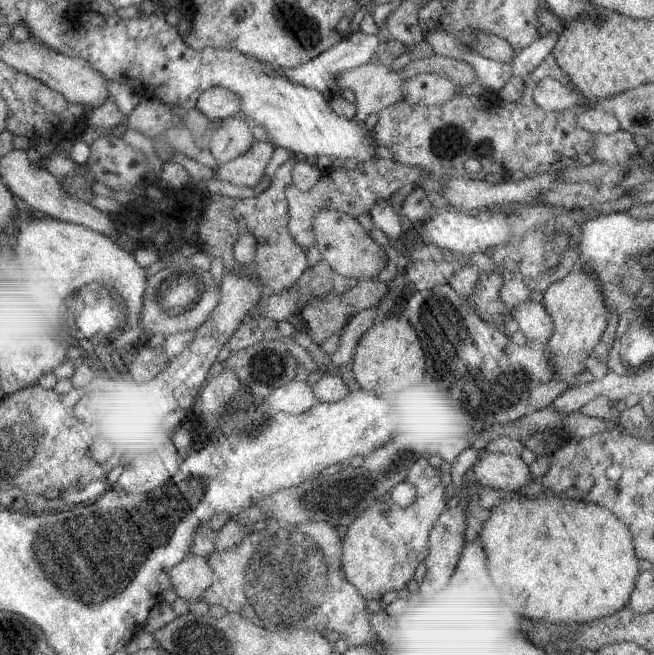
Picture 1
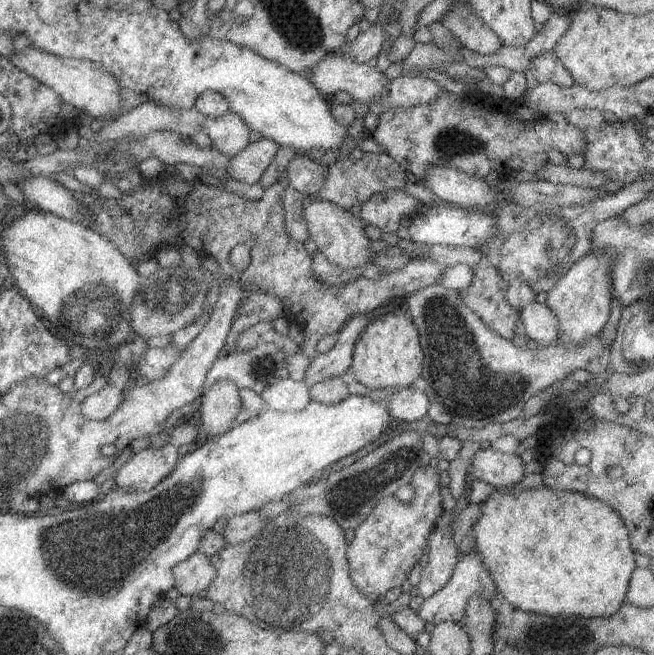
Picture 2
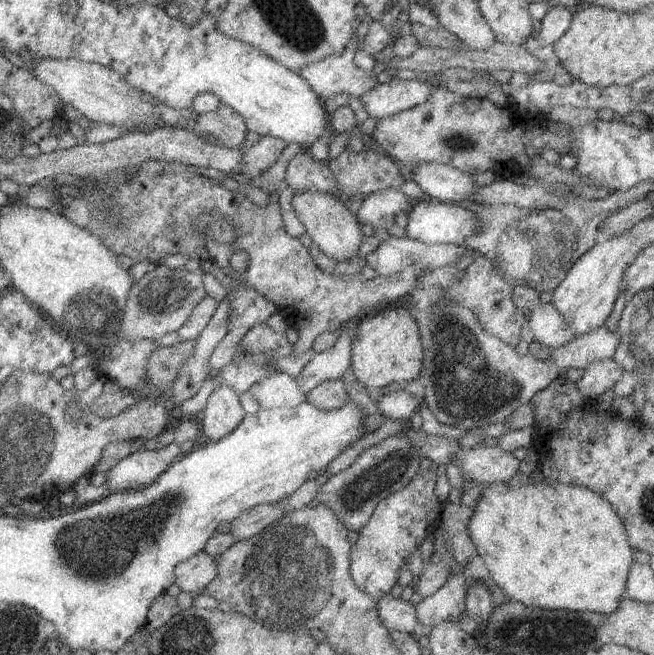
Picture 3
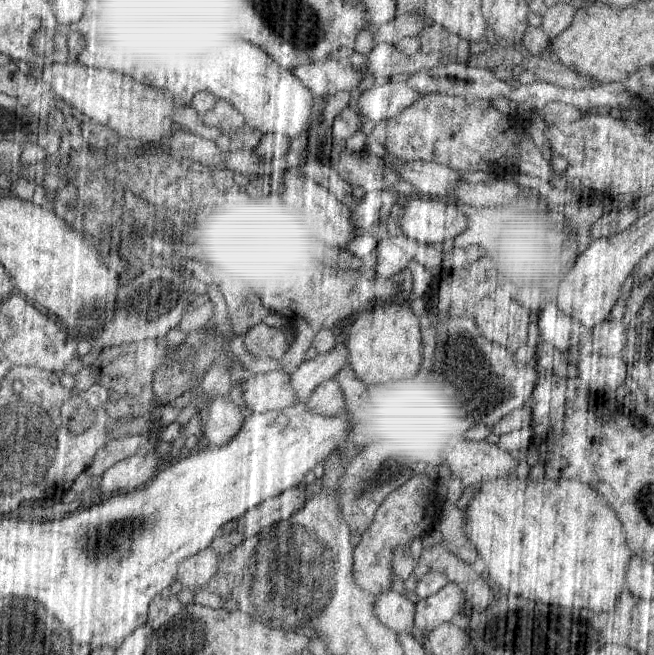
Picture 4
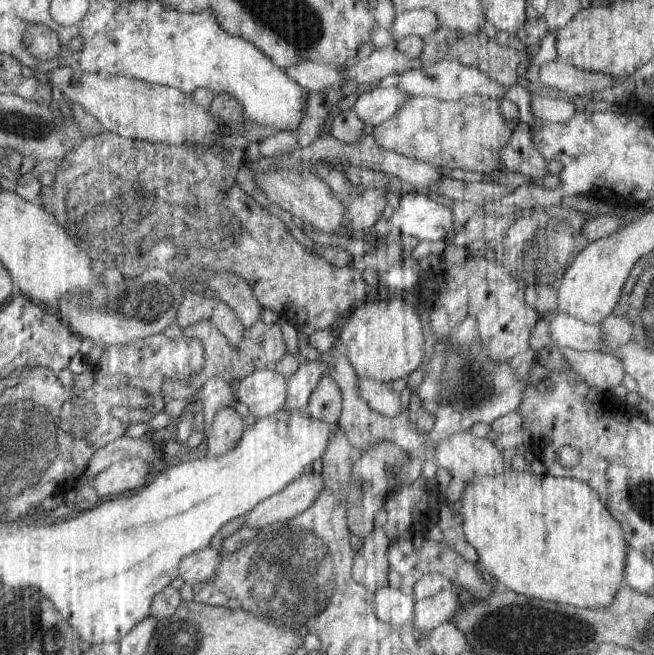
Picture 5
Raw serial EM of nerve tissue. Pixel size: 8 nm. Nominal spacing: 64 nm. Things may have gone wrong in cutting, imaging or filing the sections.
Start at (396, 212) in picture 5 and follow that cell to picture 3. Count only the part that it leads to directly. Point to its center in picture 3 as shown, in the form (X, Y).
(430, 222)

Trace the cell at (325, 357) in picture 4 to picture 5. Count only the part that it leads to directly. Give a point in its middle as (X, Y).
(299, 387)

